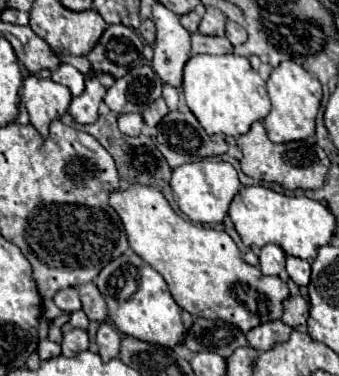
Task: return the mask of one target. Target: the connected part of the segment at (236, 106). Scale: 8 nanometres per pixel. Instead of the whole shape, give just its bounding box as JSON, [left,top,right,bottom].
[182,54,270,138]

